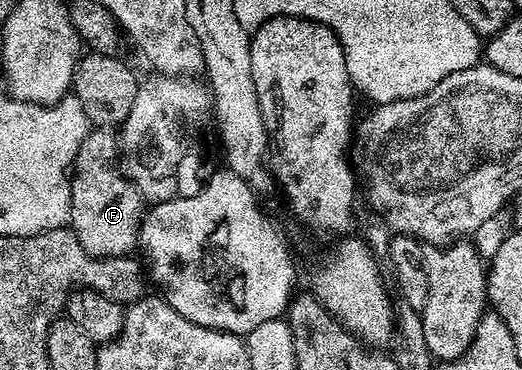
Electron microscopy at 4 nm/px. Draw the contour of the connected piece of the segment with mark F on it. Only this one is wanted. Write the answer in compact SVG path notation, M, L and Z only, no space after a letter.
M92 129L84 137L80 149L74 158L70 177L70 217L68 226L76 233L80 245L95 259L111 259L113 255L129 256L130 250L138 247L138 231L142 227L144 200L138 194L137 187L125 174L118 172L118 155L120 156L120 139L113 130Z

